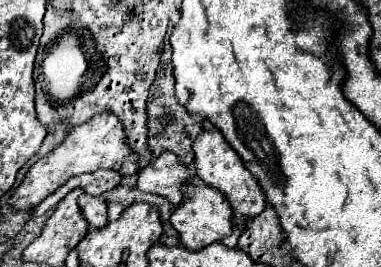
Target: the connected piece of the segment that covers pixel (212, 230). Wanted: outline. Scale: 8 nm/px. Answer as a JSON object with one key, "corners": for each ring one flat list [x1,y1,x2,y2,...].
{"corners":[[184,183,182,185,184,191,184,201,176,207,176,211,170,217,172,227,178,231,180,243,192,251,198,251,214,241,220,241,222,237,232,233,232,209,224,197,224,193,220,193,214,187,208,187,204,183,196,185,196,183]]}

